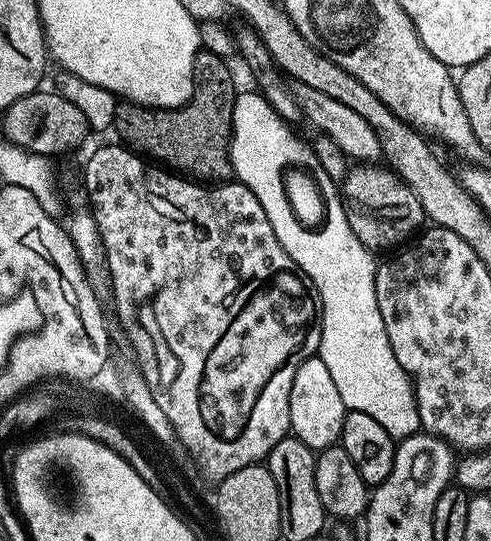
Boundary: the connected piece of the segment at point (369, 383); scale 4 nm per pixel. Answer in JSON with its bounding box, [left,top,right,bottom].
[229,93,422,440]

